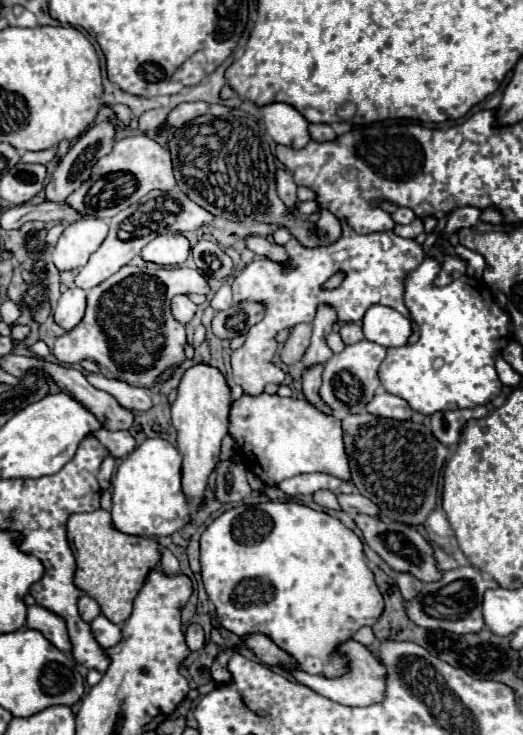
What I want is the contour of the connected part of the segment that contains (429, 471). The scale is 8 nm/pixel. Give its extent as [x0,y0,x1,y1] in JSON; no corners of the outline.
[341,414,449,526]

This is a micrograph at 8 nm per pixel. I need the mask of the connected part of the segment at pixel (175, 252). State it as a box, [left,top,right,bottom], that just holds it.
[141,234,191,266]

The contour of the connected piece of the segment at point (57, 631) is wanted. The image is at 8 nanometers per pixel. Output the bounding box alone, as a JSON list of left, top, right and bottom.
[27,606,71,654]

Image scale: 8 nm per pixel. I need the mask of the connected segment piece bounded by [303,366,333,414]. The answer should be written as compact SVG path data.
M315 366L315 370L307 370L307 374L303 374L303 396L309 404L313 404L319 412L323 414L333 414L331 408L321 400L319 396L319 386L321 386L321 370L323 366Z

